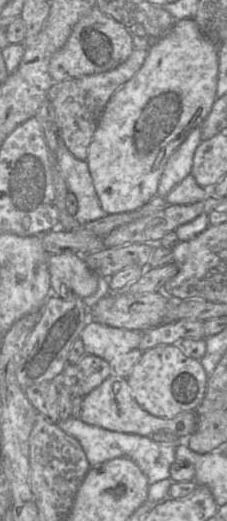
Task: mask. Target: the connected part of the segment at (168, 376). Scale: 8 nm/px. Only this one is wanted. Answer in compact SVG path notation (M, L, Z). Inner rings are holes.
M159 345L142 352L126 378L134 399L148 413L173 418L185 411L194 411L207 391L208 376L200 360L186 356L178 345Z

